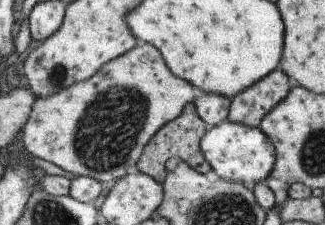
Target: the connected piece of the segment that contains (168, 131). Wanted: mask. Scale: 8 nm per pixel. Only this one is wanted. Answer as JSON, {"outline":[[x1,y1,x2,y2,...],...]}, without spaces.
{"outline":[[193,102,186,103,181,113,171,121,162,125,149,139,148,143,143,147,139,159,136,161,135,170,142,174,148,175,151,179,156,180,158,184,163,181,165,175,165,162,169,158,177,158,188,164,196,172,201,174,211,174,210,165,205,161,199,149,201,136,207,130,202,119,197,115]]}

